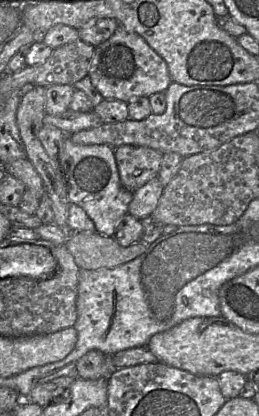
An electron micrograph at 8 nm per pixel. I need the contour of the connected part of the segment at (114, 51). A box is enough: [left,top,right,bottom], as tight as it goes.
[88,25,172,103]

